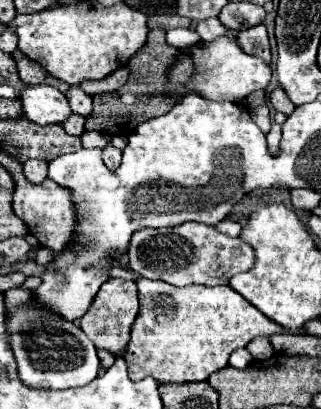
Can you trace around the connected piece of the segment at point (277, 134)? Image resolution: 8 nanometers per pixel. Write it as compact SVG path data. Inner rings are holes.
M272 123L270 132L266 135L268 150L270 153L275 154L279 151L279 142L281 140L282 129L281 125Z

